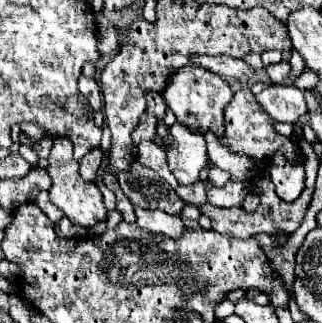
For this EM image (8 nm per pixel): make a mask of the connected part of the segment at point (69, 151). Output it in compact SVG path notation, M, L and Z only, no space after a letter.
M67 137L53 139L47 173L51 177L51 189L49 189L51 203L57 205L73 225L81 225L89 229L95 227L99 221L107 219L107 209L103 207L103 195L95 183L87 183L81 179L79 163L73 161L73 143Z

